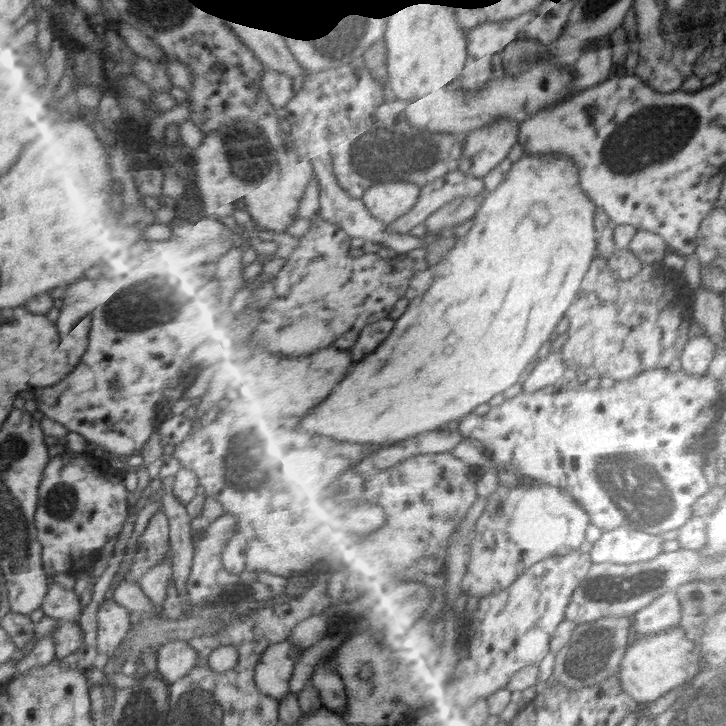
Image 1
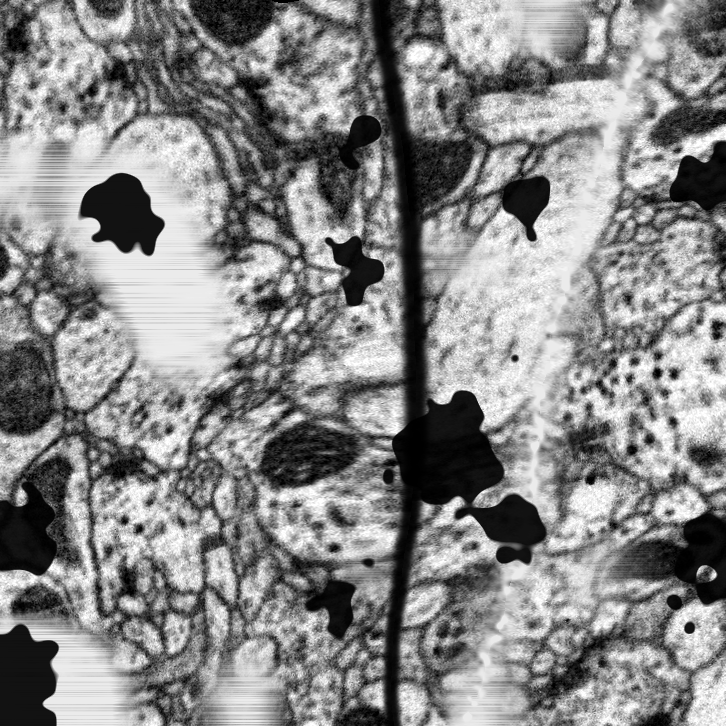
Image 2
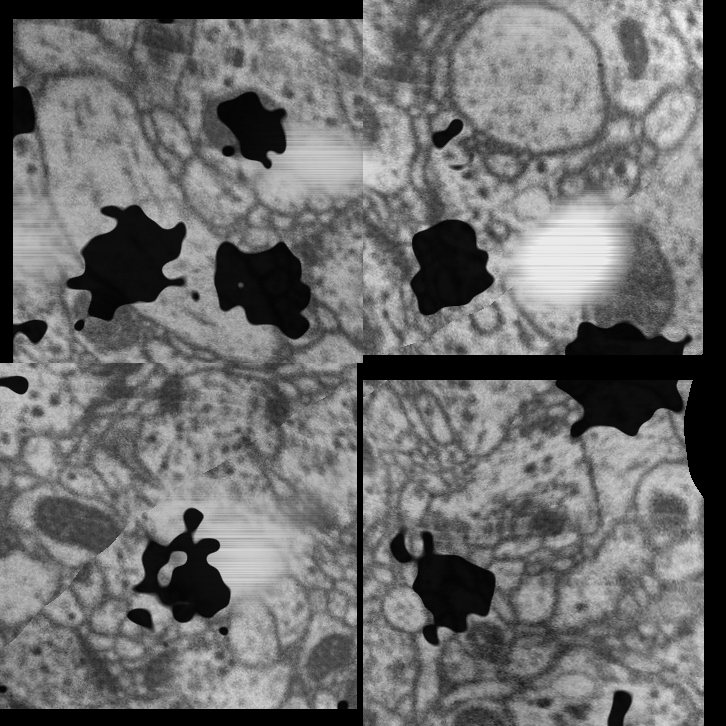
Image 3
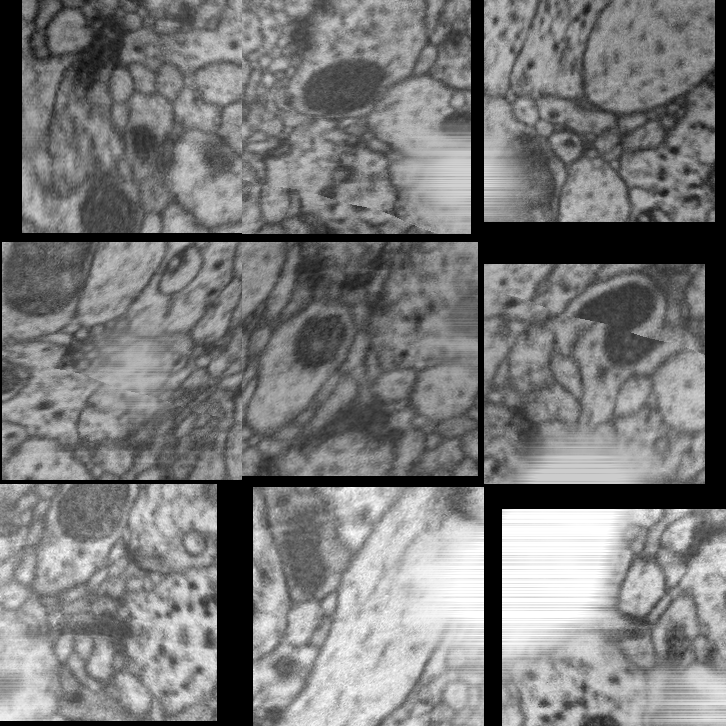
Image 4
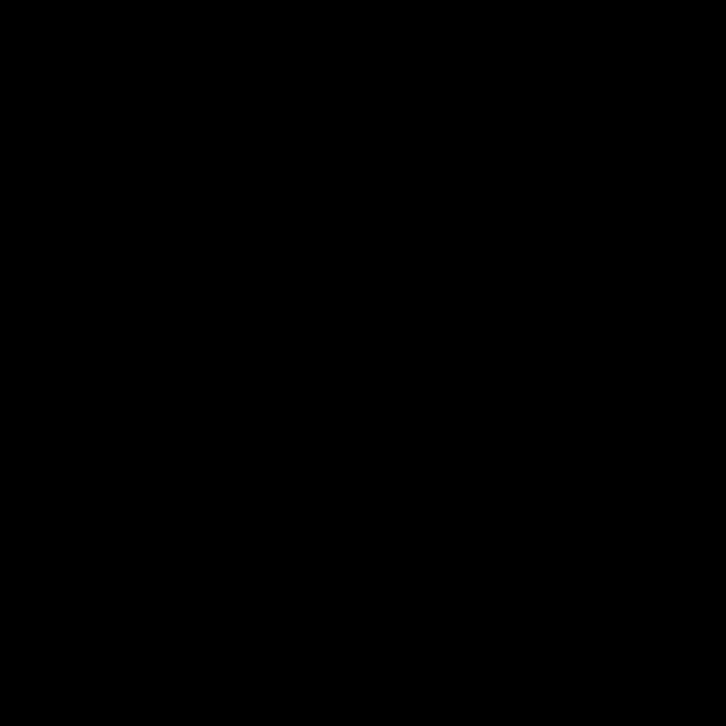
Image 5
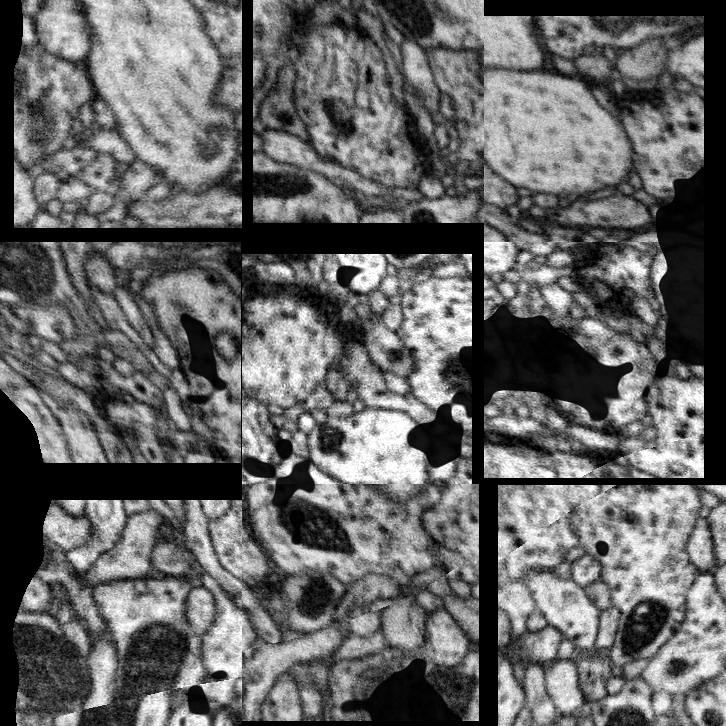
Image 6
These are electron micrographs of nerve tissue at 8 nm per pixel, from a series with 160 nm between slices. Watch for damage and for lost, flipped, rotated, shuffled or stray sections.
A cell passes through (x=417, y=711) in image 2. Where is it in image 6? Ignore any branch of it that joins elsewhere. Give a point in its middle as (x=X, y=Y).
(x=402, y=624)

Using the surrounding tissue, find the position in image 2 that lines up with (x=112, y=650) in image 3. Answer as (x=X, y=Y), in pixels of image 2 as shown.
(x=558, y=665)

